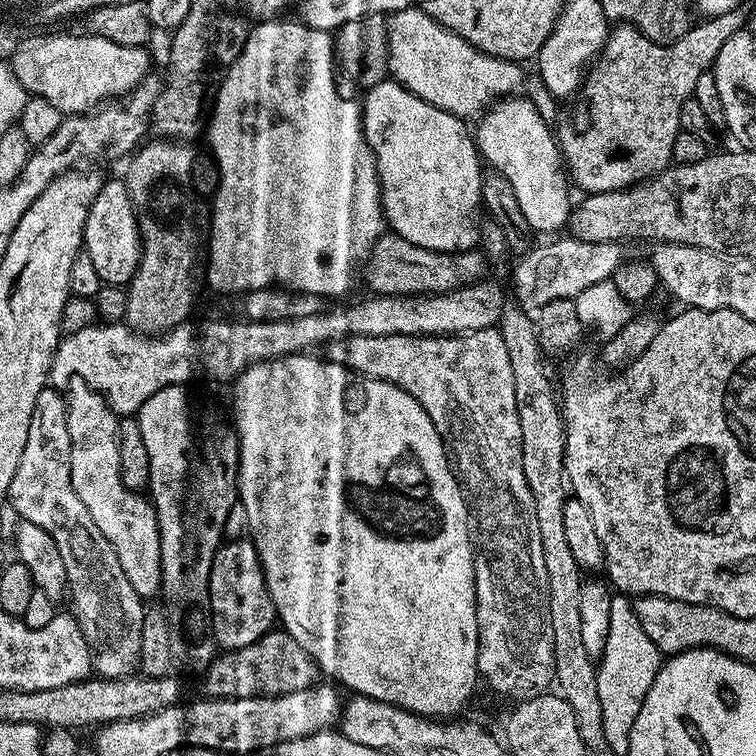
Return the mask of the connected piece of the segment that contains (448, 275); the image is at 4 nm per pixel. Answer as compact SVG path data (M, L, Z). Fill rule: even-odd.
M388 230L372 248L362 276L363 279L364 276L368 279L371 291L377 296L427 296L481 283L485 279L484 264L486 265L486 257L483 251L451 253L426 250L422 246L414 246L414 242L406 242L406 238Z

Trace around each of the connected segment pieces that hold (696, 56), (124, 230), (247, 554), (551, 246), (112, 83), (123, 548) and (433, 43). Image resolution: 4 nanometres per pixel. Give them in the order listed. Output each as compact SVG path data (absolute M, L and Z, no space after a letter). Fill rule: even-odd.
M741 6L726 14L701 19L701 24L700 21L693 23L685 36L679 36L671 44L656 44L637 28L623 22L609 31L608 41L591 65L572 113L566 118L564 116L554 128L571 183L575 187L577 184L581 193L616 192L619 188L630 188L651 180L673 163L675 138L681 132L679 115L682 104L693 97L698 78L715 65L718 50L722 50L726 41L747 25L750 12L746 8Z
M105 179L104 185L98 190L98 198L94 198L90 206L90 214L86 218L83 251L90 254L94 267L98 269L98 278L104 284L127 286L134 278L136 267L140 264L140 227L136 225L136 211L132 208L130 194L123 179Z
M232 538L221 543L210 566L210 627L217 649L231 650L258 642L277 623L276 607L266 586L264 571L251 539Z
M558 238L549 239L552 240L549 242L549 244L540 244L537 246L537 248L535 245L535 247L533 247L531 250L523 253L523 255L521 255L519 259L517 259L520 261L517 262L516 269L514 269L512 272L512 292L514 295L516 295L516 298L514 298L515 303L521 306L521 308L523 308L524 311L529 314L536 314L538 311L540 311L540 308L542 306L546 306L548 302L552 302L555 299L575 300L578 294L582 294L582 290L587 290L590 286L594 286L595 284L602 282L603 280L611 280L613 274L618 270L618 266L625 263L626 260L626 255L624 256L623 250L620 249L623 247L621 247L619 243L611 244L610 242L582 242L581 240L574 240L571 238L565 238L565 240L554 239Z
M56 32L53 36L32 36L29 40L21 39L16 45L16 52L10 57L12 72L22 82L22 86L32 96L41 96L61 112L70 116L78 116L81 112L93 111L105 102L123 98L149 75L152 60L148 57L147 47L118 46L118 42L110 42L110 38L102 38L91 34L71 36L68 32Z
M73 380L66 389L68 413L66 426L70 429L70 482L74 486L74 494L86 506L90 518L94 518L94 526L102 530L102 538L110 542L114 554L118 554L118 562L126 574L130 586L142 598L149 598L161 591L162 578L162 546L160 545L160 531L156 508L147 495L141 494L137 489L125 488L122 480L122 470L118 462L118 446L120 445L120 420L117 413L112 411L104 396L98 394L86 382Z
M423 7L391 13L388 21L388 70L391 79L418 98L461 118L479 117L501 98L525 87L526 72L514 60L479 52L449 28L443 28Z

